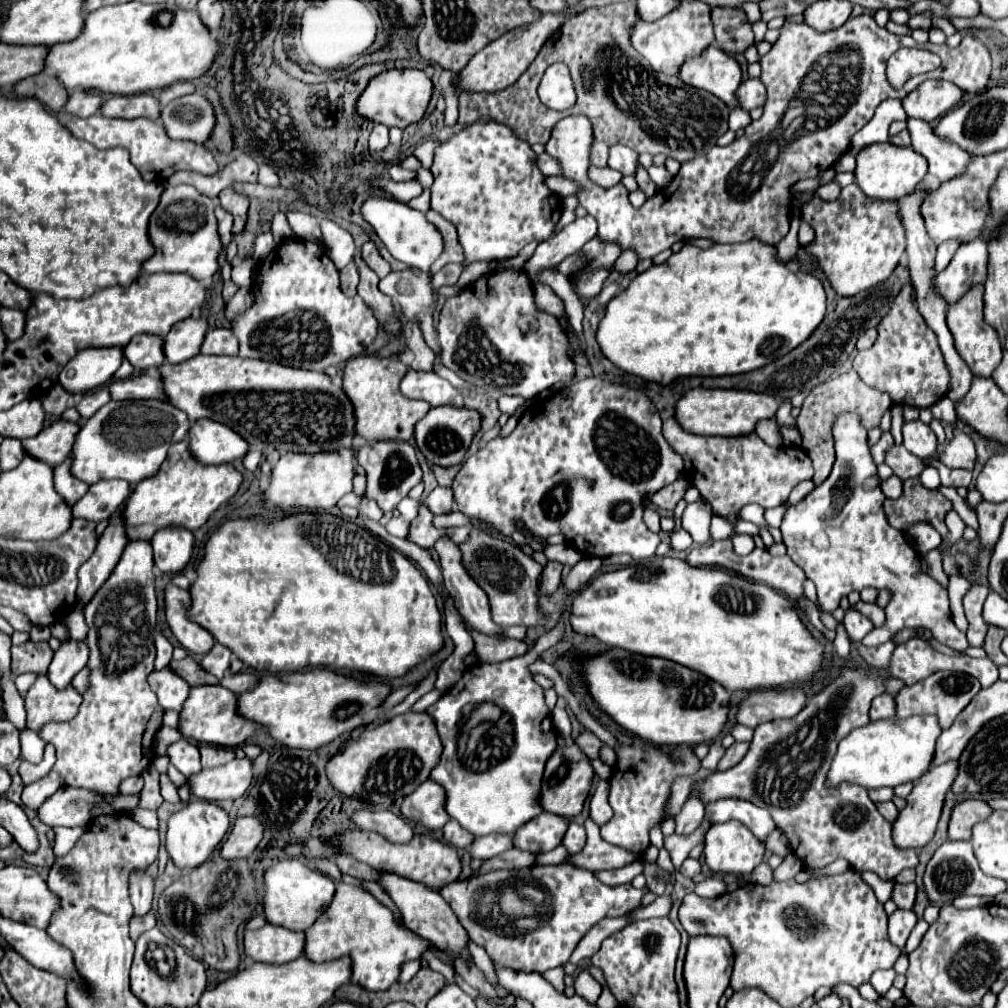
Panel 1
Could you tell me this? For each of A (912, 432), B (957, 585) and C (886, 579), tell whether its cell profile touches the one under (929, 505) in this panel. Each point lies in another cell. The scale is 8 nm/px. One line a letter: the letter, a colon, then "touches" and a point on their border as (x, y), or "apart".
A: apart
B: apart
C: touches (887, 519)

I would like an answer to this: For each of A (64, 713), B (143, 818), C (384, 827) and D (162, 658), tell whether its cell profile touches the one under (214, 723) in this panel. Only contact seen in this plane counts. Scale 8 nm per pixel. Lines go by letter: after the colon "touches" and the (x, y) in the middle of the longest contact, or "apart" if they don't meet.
A: apart
B: apart
C: apart
D: apart

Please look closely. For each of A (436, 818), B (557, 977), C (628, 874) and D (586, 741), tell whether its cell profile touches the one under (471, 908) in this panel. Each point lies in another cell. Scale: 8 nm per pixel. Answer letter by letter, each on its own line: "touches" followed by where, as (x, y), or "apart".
A: apart
B: touches (551, 968)
C: touches (608, 884)
D: apart

